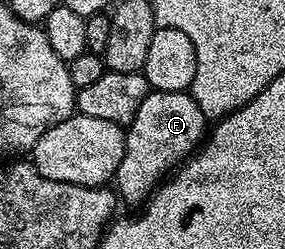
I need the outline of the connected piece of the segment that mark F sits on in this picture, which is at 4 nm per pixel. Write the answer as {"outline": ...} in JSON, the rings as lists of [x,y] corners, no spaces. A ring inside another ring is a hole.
{"outline":[[[149,91],[126,128],[124,157],[114,177],[114,184],[120,187],[119,195],[124,195],[128,200],[143,201],[157,187],[161,177],[177,162],[183,161],[205,139],[204,123],[204,111],[187,91]]]}

